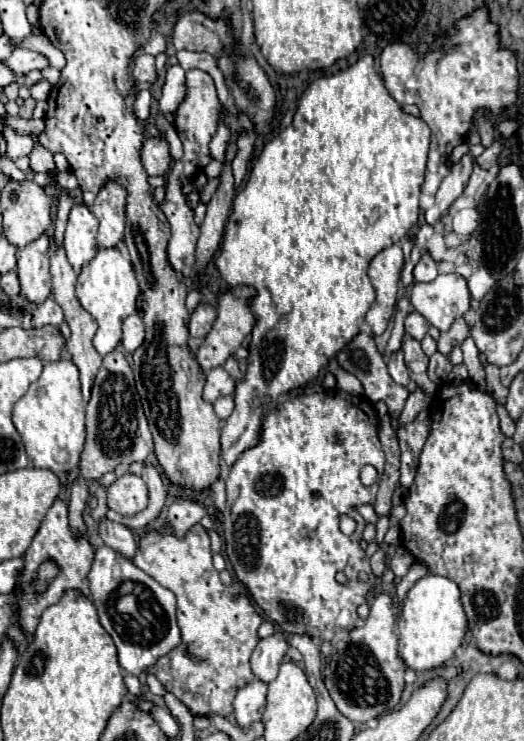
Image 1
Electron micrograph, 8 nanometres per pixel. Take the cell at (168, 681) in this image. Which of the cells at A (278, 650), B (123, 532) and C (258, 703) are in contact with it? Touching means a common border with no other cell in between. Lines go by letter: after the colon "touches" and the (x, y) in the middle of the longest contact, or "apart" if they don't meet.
A: touches (249, 660)
B: touches (136, 550)
C: touches (236, 693)

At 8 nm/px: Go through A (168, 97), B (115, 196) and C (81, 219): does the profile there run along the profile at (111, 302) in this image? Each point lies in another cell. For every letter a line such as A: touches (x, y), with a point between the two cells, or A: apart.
A: apart
B: touches (109, 247)
C: touches (90, 261)

